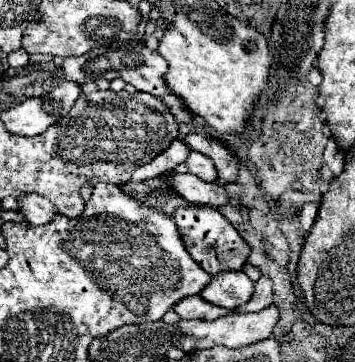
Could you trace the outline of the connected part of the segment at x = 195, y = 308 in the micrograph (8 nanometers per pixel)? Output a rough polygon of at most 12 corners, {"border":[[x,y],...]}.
{"border":[[200,296],[174,306],[182,318],[216,320],[230,314]]}

